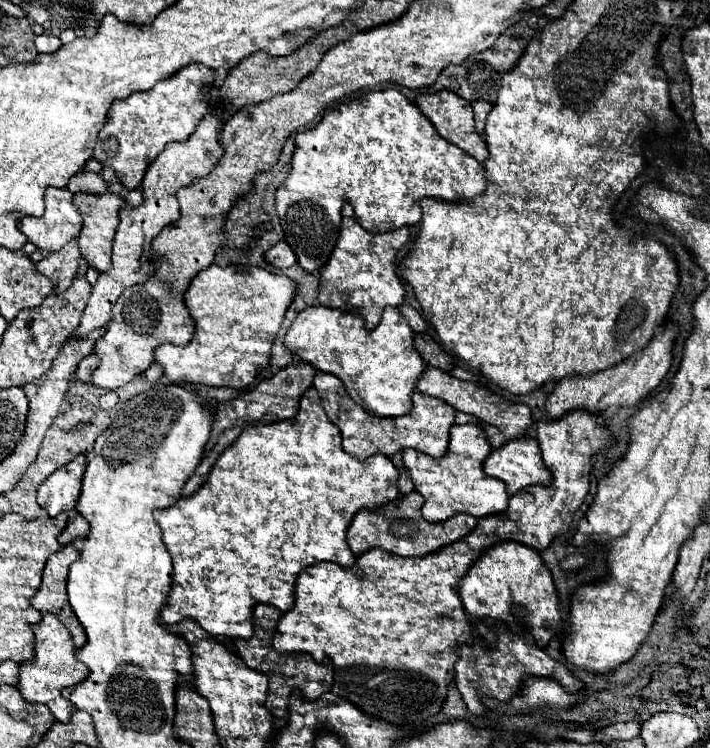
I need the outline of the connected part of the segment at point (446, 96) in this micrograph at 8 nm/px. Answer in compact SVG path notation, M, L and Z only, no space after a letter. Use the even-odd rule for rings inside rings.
M443 89L439 93L423 93L415 99L415 103L435 125L441 137L455 143L481 163L487 159L487 145L475 131L473 109L469 101L463 101L463 97L457 93Z

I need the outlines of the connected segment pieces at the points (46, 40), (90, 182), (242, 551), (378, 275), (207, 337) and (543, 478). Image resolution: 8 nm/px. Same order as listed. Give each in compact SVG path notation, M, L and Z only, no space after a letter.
M37 35L35 37L35 47L39 53L53 53L61 47L61 41L57 35Z
M81 171L77 175L71 177L67 189L71 193L77 193L77 191L83 191L83 193L93 193L93 195L99 195L103 191L107 191L105 187L105 181L101 175L97 173L89 173L89 171Z
M309 389L307 393L311 393L313 397L303 397L301 401L301 409L299 413L293 417L293 419L285 419L285 421L279 421L279 423L271 423L271 425L255 425L255 427L249 427L245 429L237 441L227 447L223 451L223 455L215 461L207 481L201 485L199 491L195 491L191 497L181 497L175 505L167 507L167 509L157 509L155 511L155 521L161 525L161 531L163 531L163 543L165 547L169 549L171 557L173 557L173 569L175 569L175 579L173 579L173 589L169 593L169 601L167 601L167 607L163 609L163 615L169 615L169 617L163 617L165 625L175 625L183 619L193 619L197 621L209 635L217 637L217 635L225 635L225 637L243 637L243 639L249 639L251 633L253 633L253 623L251 623L251 613L253 613L253 607L257 603L267 603L267 605L273 605L277 607L279 611L289 611L293 607L293 601L295 601L295 595L293 595L293 589L295 589L295 579L297 575L301 573L303 567L309 567L309 565L315 565L315 563L321 563L321 561L333 561L333 563L339 563L343 567L349 567L355 563L355 555L351 553L349 545L347 545L347 539L345 539L345 533L347 533L347 527L353 519L353 515L363 509L363 507L379 507L387 501L393 501L399 497L399 489L397 489L397 469L395 465L391 463L389 457L385 455L371 455L369 459L365 461L357 461L353 457L349 457L343 449L341 449L341 433L339 433L339 427L333 425L325 413L325 409L321 407L321 411L317 411L317 405L319 405L319 393L315 389Z
M343 205L343 231L347 233L349 255L331 255L329 263L323 265L319 277L319 303L323 307L357 313L365 319L365 327L373 329L387 305L399 305L405 289L395 273L395 255L409 241L411 233L407 227L399 227L389 233L367 233L353 217L351 205Z
M209 265L207 269L203 269L193 277L183 299L185 307L189 309L189 315L193 317L195 325L193 339L183 347L159 345L155 349L155 363L163 367L163 373L173 383L201 383L209 387L235 387L235 389L249 387L251 383L255 383L259 369L267 367L269 363L271 345L279 333L283 315L291 305L295 289L297 285L285 275L275 275L261 267Z
M527 435L493 449L483 463L483 471L489 477L505 481L509 495L515 495L527 485L547 485L551 481L551 473L543 465L537 439Z

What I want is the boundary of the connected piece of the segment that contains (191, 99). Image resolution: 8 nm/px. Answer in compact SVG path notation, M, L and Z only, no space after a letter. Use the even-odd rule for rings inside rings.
M195 63L159 81L149 91L131 93L127 99L113 101L105 125L99 131L93 159L97 159L103 167L113 169L127 191L137 189L153 157L157 157L169 141L185 141L195 129L197 121L205 115L207 105L201 105L199 91L203 85L211 85L213 79L215 73L211 69Z

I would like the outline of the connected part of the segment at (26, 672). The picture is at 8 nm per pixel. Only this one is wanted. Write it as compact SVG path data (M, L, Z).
M45 613L43 619L31 627L31 631L35 633L35 655L31 661L21 663L17 689L21 691L21 697L25 701L47 705L57 721L67 723L71 719L73 705L67 699L63 699L61 689L77 685L79 681L87 679L89 669L87 665L75 659L75 645L73 645L71 633L59 623L59 619L53 613Z

